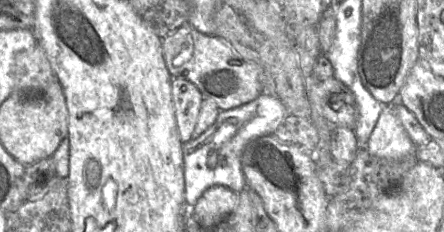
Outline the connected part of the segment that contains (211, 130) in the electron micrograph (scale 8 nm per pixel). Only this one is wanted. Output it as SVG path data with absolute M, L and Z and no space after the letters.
M261 93L256 99L241 106L221 110L206 131L182 144L184 196L186 207L193 207L206 189L222 185L239 193L247 188L242 171L241 156L246 145L261 136L273 135L274 130L289 114L276 97Z

